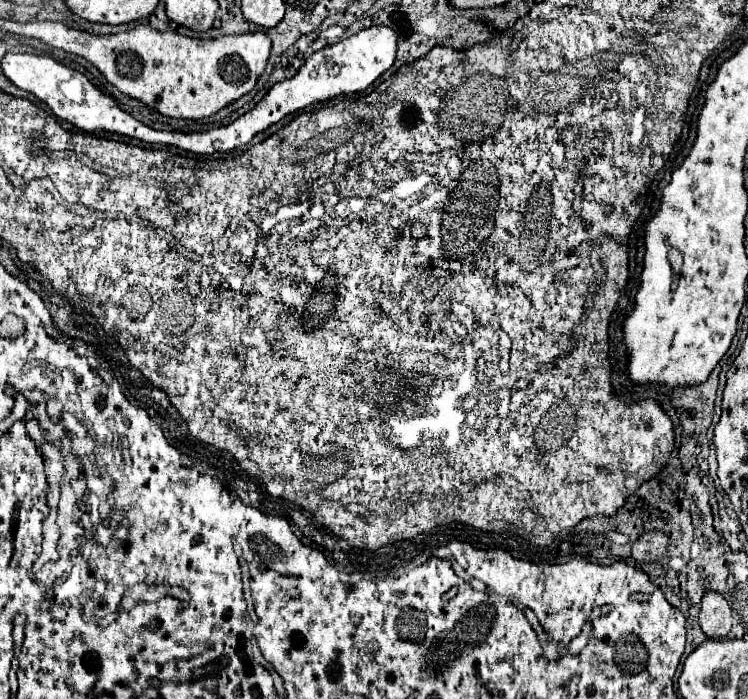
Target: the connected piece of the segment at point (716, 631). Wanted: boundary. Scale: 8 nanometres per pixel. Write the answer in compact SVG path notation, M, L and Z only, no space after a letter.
M706 593L700 609L700 627L710 639L722 639L732 629L732 609L720 593Z

